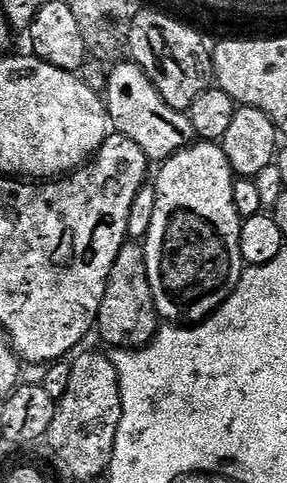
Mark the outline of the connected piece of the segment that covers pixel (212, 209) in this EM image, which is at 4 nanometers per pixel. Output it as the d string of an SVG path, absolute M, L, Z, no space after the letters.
M196 141L172 159L162 160L159 180L154 180L155 212L146 228L145 279L151 288L155 309L171 325L198 325L210 319L237 289L245 264L241 257L241 218L234 203L237 176L231 170L219 143Z

